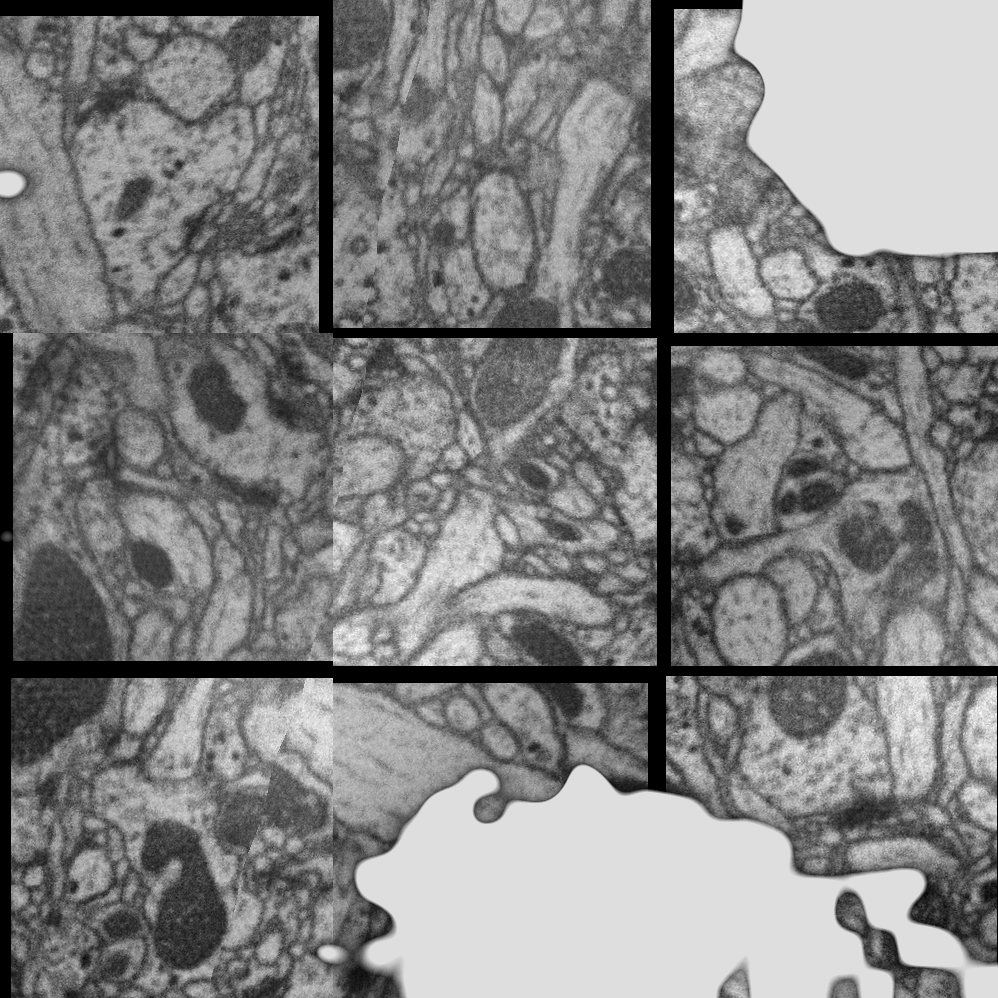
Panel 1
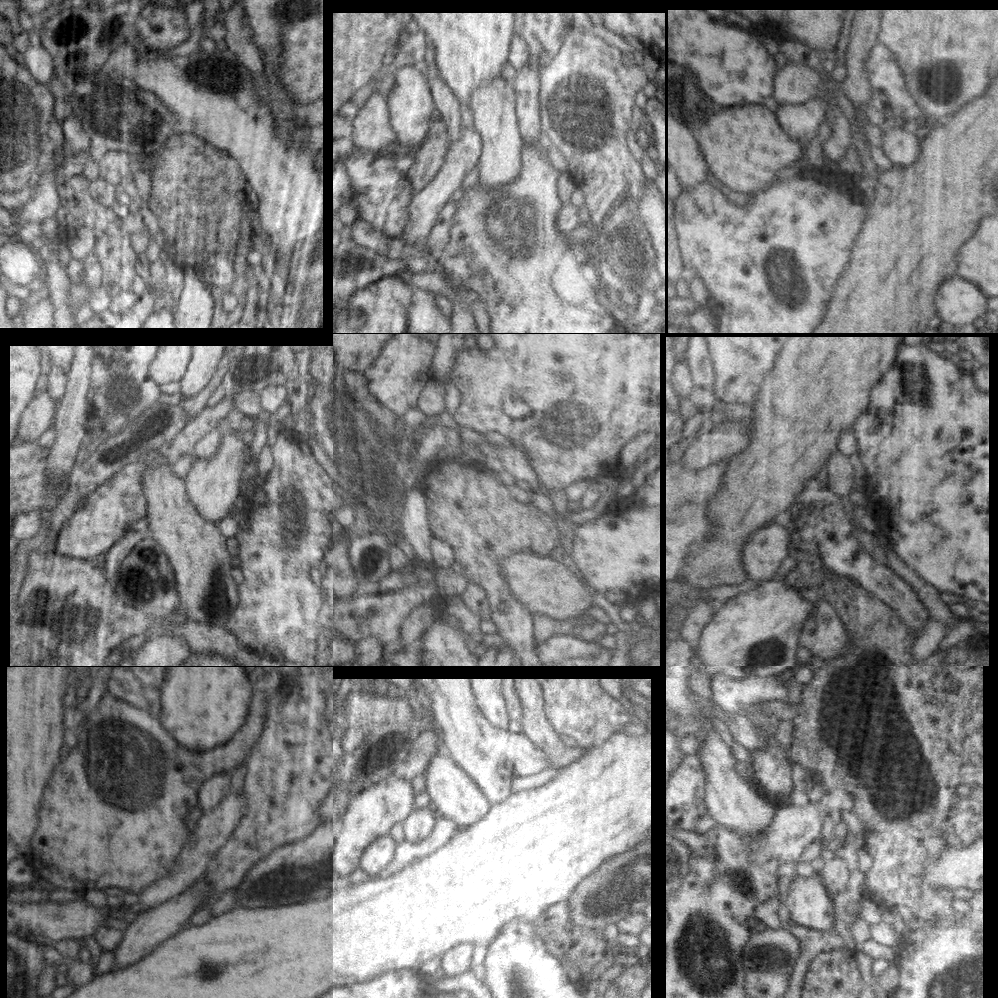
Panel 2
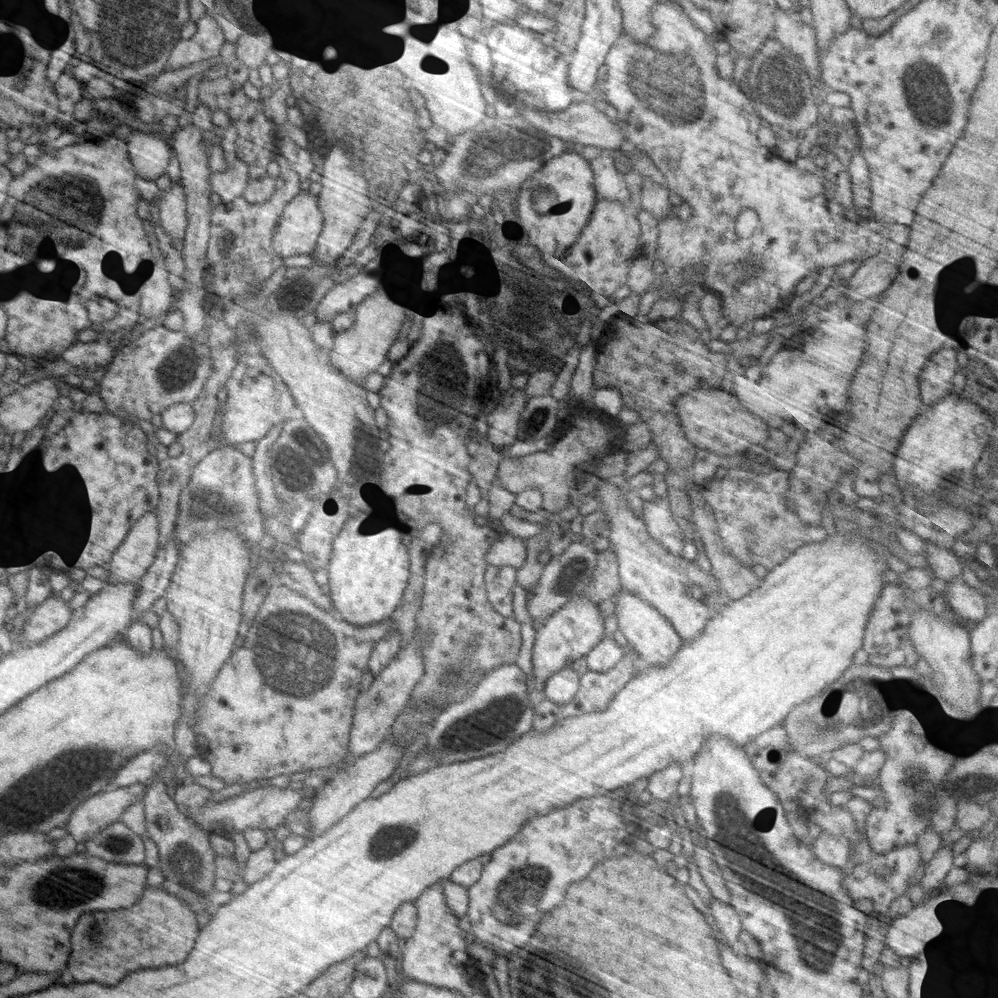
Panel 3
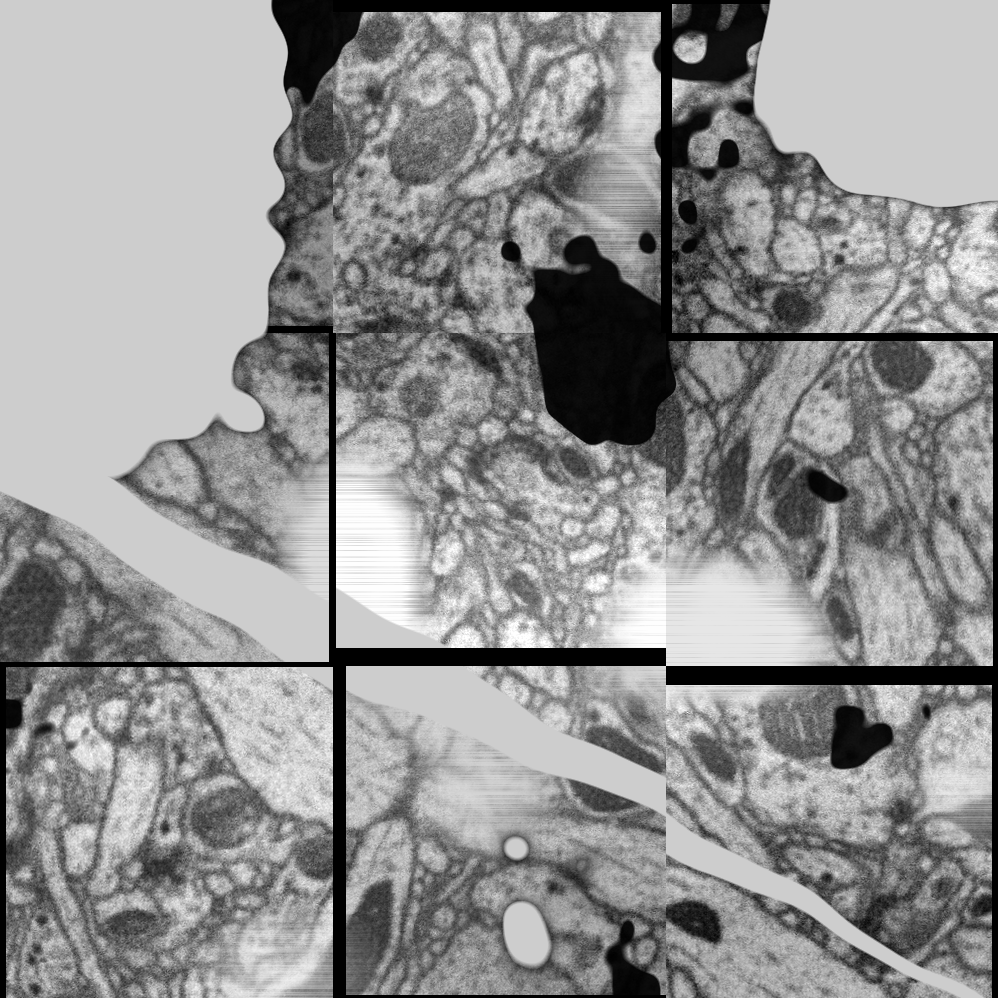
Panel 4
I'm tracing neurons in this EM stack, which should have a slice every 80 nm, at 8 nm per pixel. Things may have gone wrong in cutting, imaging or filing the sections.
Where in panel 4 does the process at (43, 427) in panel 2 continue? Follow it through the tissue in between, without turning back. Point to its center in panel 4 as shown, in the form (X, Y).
(936, 284)

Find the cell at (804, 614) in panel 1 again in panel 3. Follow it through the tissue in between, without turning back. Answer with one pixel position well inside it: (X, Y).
(316, 541)

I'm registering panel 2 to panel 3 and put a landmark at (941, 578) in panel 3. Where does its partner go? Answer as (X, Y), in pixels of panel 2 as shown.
(755, 757)

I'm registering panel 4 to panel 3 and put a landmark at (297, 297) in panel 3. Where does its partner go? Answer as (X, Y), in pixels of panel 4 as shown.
(799, 313)

